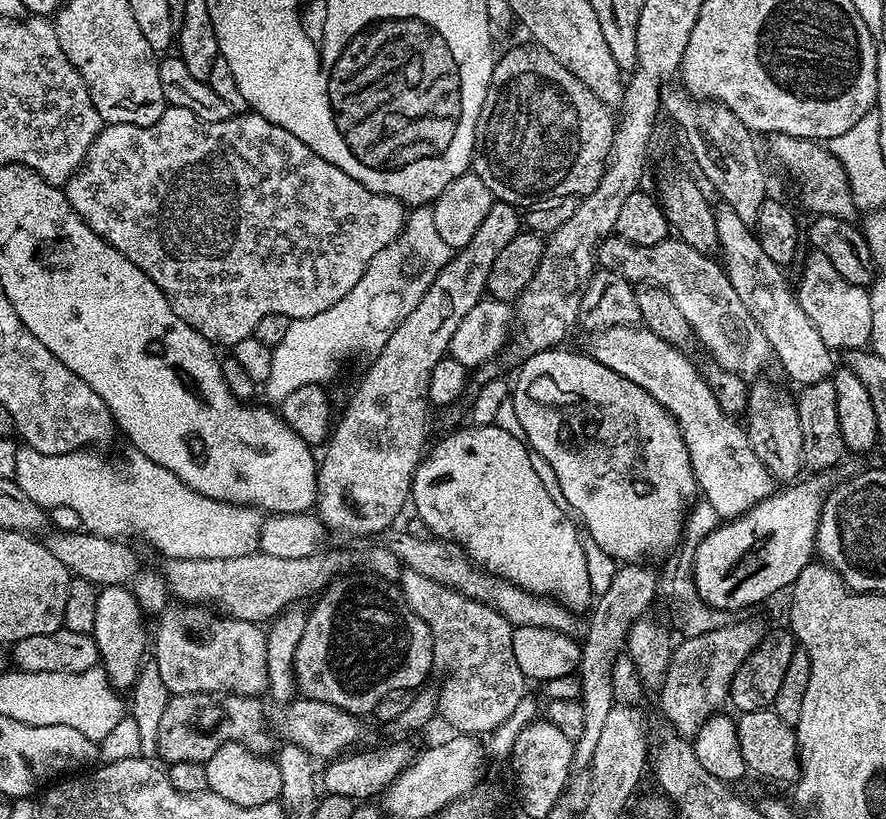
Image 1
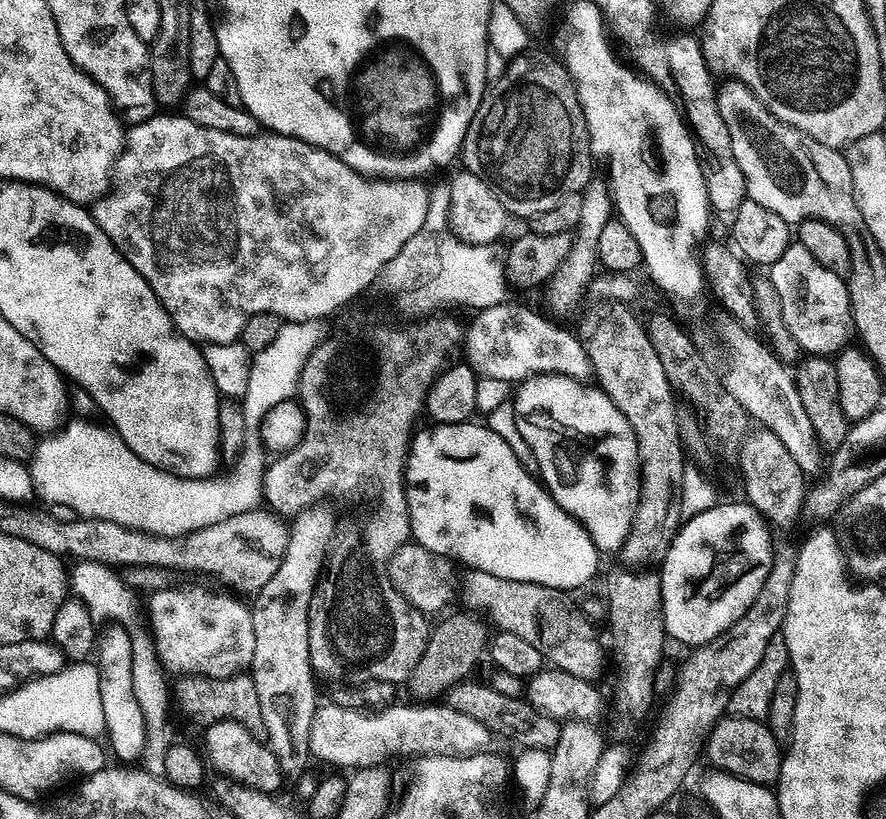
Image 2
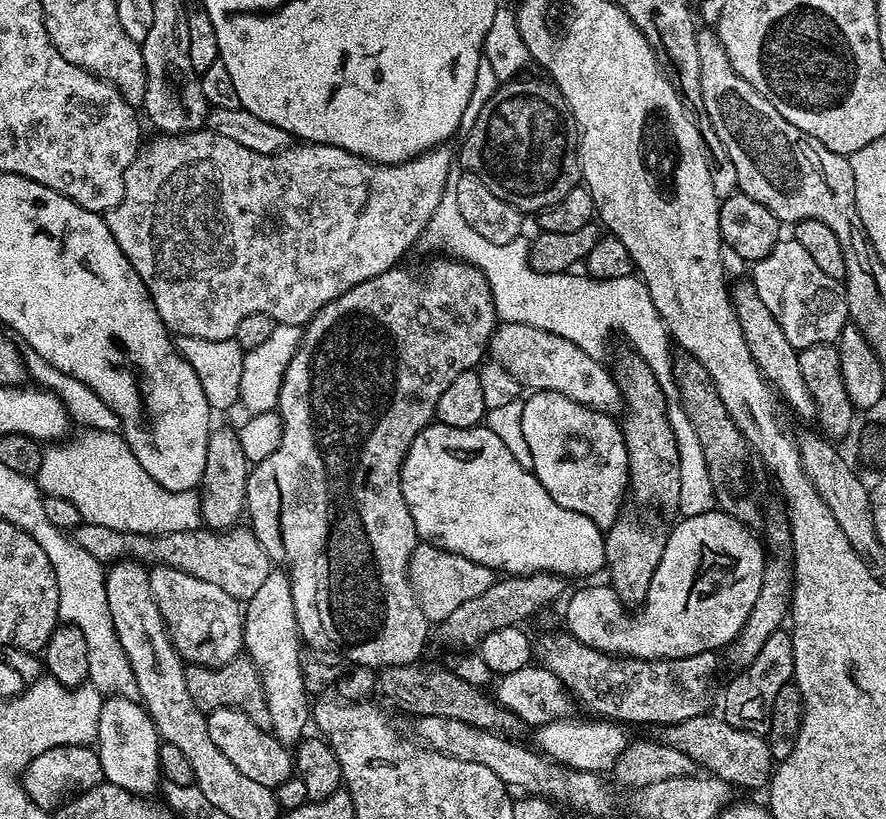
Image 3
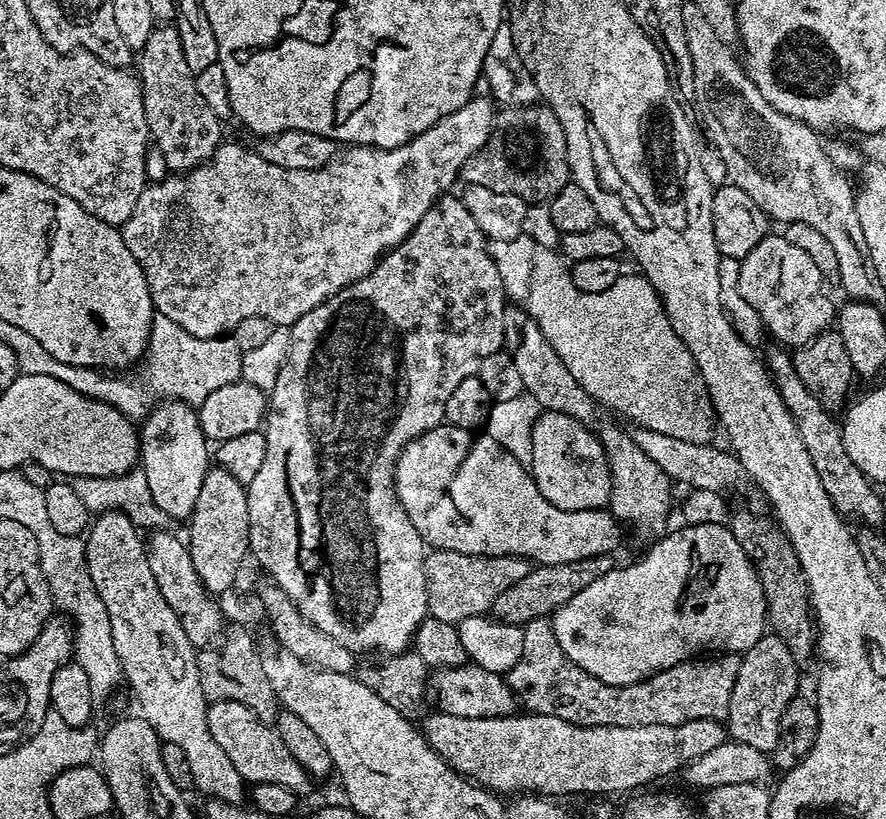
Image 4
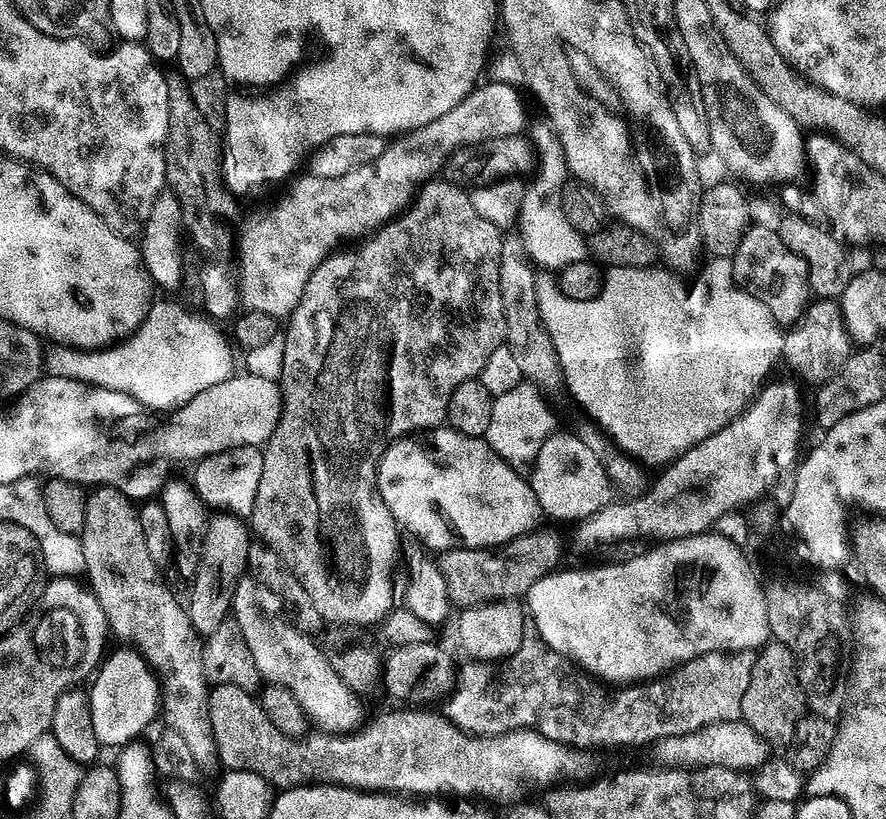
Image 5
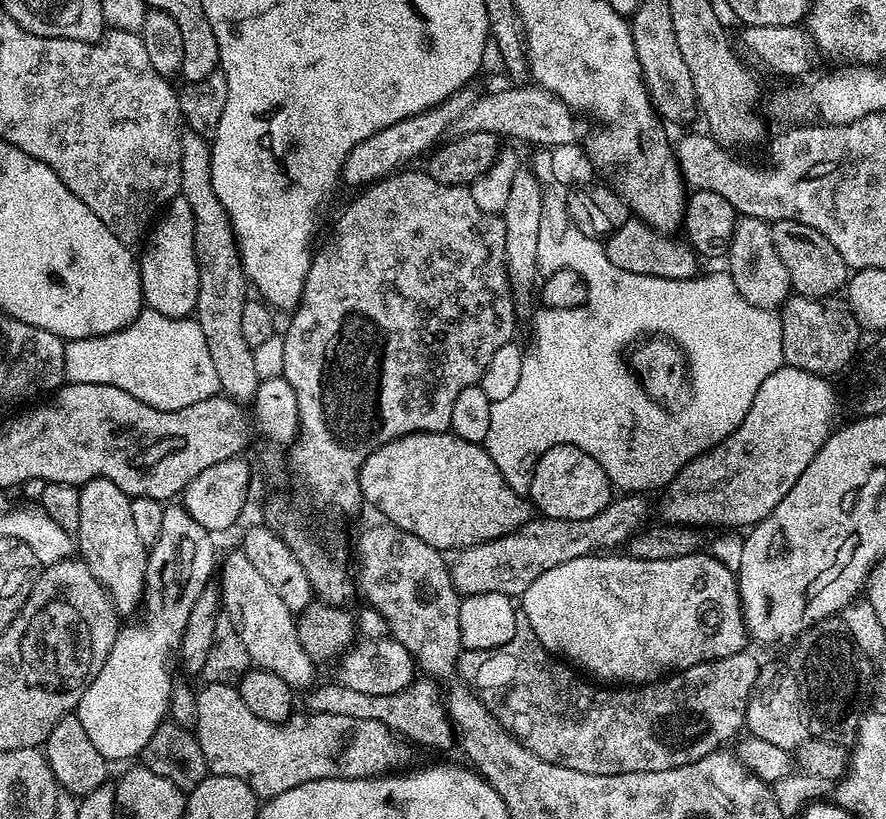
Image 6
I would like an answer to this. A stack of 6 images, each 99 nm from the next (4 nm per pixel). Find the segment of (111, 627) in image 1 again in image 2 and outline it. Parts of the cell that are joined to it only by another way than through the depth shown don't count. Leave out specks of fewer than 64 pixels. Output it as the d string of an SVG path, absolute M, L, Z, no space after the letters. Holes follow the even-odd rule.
M127 627L108 628L99 633L94 649L95 659L100 670L100 689L102 690L102 714L106 744L120 762L139 761L143 748L144 732L142 711L134 694L132 677L133 646Z

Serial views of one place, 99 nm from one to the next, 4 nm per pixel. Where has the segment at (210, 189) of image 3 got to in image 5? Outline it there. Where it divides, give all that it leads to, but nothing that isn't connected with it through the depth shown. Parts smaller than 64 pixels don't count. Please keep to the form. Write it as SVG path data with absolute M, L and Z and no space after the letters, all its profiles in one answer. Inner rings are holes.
M491 82L481 83L473 88L472 93L454 110L442 114L442 118L434 118L434 122L426 122L426 126L413 128L411 132L397 135L372 164L363 164L350 174L342 174L342 178L318 178L311 174L297 175L291 181L292 193L277 202L276 208L256 216L244 228L240 236L240 278L238 277L238 300L247 311L261 311L277 318L291 316L300 304L306 290L306 282L314 274L314 270L341 247L343 240L363 241L372 235L377 228L383 227L389 220L395 220L409 204L417 192L429 180L439 177L448 160L457 155L467 144L479 146L486 140L506 138L523 133L524 104L520 101L519 91L506 84Z

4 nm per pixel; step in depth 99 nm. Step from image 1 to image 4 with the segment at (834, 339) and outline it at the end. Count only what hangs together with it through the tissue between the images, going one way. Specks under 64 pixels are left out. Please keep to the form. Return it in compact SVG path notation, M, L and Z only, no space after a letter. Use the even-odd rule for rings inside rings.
M783 234L764 236L762 242L758 242L758 246L754 246L754 250L750 250L750 254L746 254L746 258L740 261L738 270L738 290L742 294L742 298L746 298L746 302L750 302L750 306L754 306L761 322L764 323L767 335L772 335L776 339L773 341L784 346L808 344L815 336L827 332L833 327L838 304L837 301L832 301L832 296L824 284L827 283L822 270L818 270L818 266L814 266L814 261L800 247L786 242Z

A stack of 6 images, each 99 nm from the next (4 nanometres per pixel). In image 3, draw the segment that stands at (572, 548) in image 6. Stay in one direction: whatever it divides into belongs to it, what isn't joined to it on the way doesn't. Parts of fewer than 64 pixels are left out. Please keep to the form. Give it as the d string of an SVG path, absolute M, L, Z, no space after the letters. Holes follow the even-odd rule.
M417 543L408 560L408 581L412 584L422 614L429 622L439 622L449 617L462 602L485 593L497 579L493 569L470 562L470 558L462 558L462 554L436 548L433 544Z

